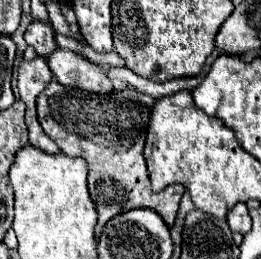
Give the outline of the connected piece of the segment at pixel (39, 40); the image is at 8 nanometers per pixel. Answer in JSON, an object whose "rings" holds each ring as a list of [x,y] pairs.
{"rings":[[[34,20],[26,34],[24,34],[24,40],[28,42],[28,46],[32,46],[40,56],[48,56],[52,50],[56,50],[56,42],[54,42],[54,30],[52,26],[48,24],[42,24],[38,20]]]}

